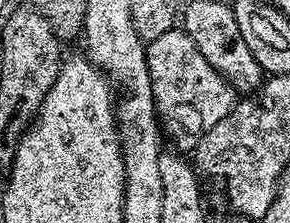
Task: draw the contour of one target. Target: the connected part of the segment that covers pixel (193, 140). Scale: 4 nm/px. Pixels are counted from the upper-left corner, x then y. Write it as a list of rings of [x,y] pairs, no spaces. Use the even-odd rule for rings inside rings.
[[[173,28],[170,32],[162,32],[162,36],[158,36],[158,40],[147,43],[146,60],[148,61],[148,71],[150,72],[150,80],[152,81],[152,91],[154,92],[154,100],[156,101],[156,113],[159,117],[160,124],[165,135],[168,134],[172,138],[176,138],[175,149],[180,152],[195,151],[196,145],[206,136],[206,132],[210,128],[214,128],[214,124],[218,124],[218,120],[226,120],[226,116],[230,116],[230,112],[236,107],[238,101],[238,91],[231,82],[227,82],[218,71],[210,64],[210,60],[206,60],[206,56],[202,56],[202,52],[198,52],[198,44],[194,44],[194,40],[190,40],[190,36],[182,28]]]

